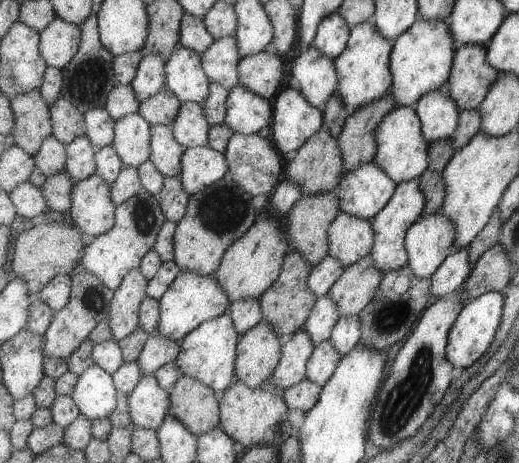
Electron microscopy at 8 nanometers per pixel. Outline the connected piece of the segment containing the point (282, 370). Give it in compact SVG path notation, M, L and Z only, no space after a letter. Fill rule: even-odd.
M306 329L294 334L283 346L283 358L272 376L275 385L284 390L306 379L307 364L314 351L315 342Z

